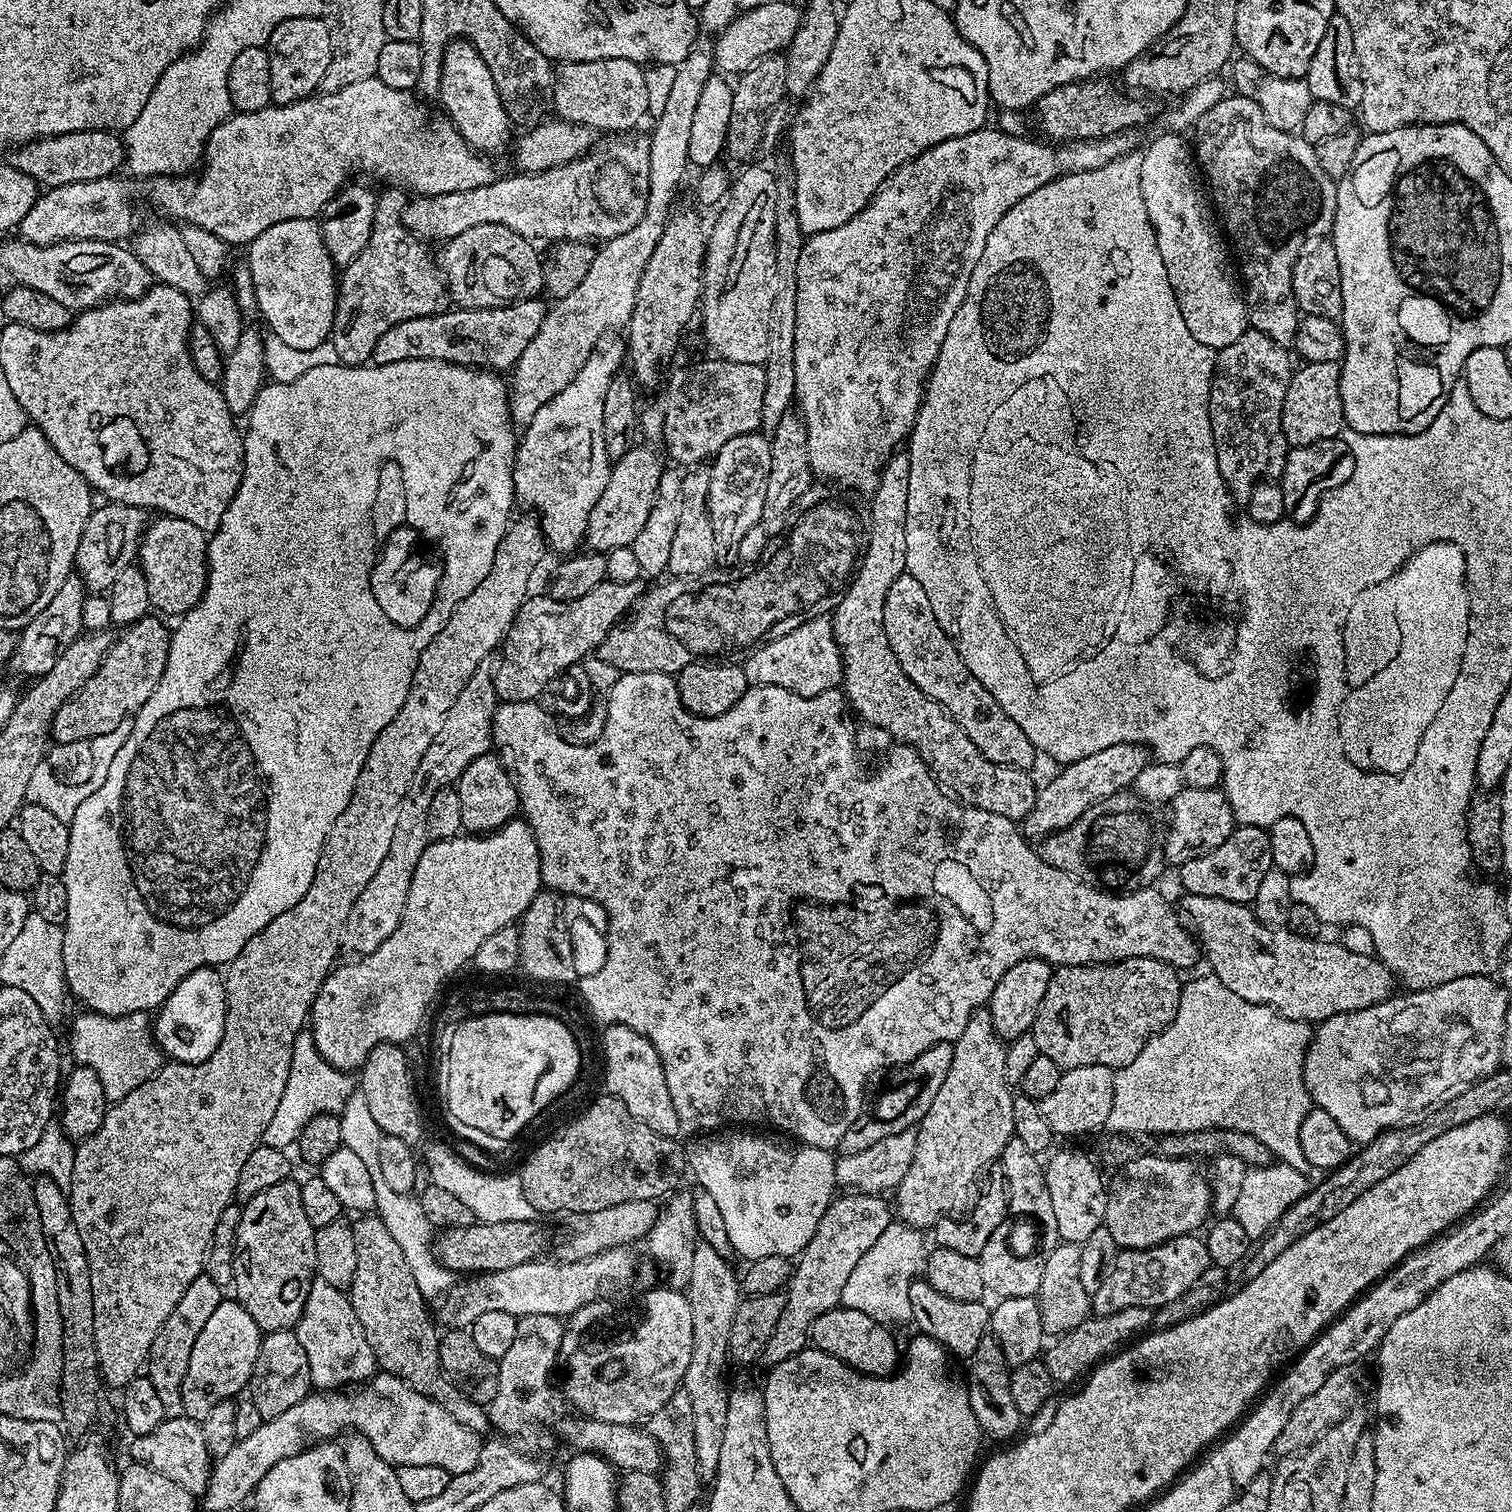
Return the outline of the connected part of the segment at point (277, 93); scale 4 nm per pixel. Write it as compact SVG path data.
M320 16L283 20L270 34L266 51L270 58L272 104L292 104L313 95L323 85L326 66L330 66L332 57L330 30Z

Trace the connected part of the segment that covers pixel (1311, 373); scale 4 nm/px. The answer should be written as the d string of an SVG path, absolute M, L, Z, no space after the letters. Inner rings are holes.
M1301 363L1293 371L1292 381L1286 390L1286 402L1282 402L1282 434L1286 434L1289 449L1310 446L1323 440L1335 440L1345 428L1339 363Z

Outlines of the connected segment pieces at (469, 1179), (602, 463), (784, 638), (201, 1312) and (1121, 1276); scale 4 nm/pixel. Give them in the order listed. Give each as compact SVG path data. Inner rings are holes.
M425 1141L420 1148L423 1165L429 1171L432 1184L447 1190L461 1199L467 1207L474 1212L476 1218L483 1223L530 1221L536 1220L538 1213L532 1207L529 1199L522 1190L522 1182L519 1173L496 1176L476 1170L460 1158L451 1148L442 1142Z
M612 339L601 340L569 384L536 411L516 446L516 466L512 469L515 499L544 511L538 523L547 547L564 552L560 554L571 553L575 549L572 547L583 541L590 510L606 490L610 461L602 426L602 402L610 378L626 364L625 341Z
M827 615L813 616L802 622L802 626L790 630L790 634L773 635L767 642L753 647L743 657L742 667L749 685L778 686L803 696L817 696L837 687L844 675L840 647L836 644L832 621Z
M206 1274L194 1278L190 1282L186 1294L178 1306L174 1306L174 1314L166 1318L162 1330L158 1330L158 1338L154 1338L154 1346L150 1346L150 1354L146 1361L146 1375L148 1381L158 1393L158 1399L162 1401L162 1410L167 1419L173 1420L184 1415L182 1406L182 1382L186 1378L186 1370L190 1367L190 1350L194 1350L194 1342L198 1342L198 1334L202 1334L202 1326L214 1310L218 1310L222 1299L222 1289Z
M1199 1235L1176 1236L1165 1244L1155 1244L1152 1248L1126 1248L1117 1251L1112 1269L1106 1274L1102 1286L1091 1293L1090 1308L1097 1316L1114 1314L1130 1306L1158 1309L1164 1303L1185 1294L1190 1286L1202 1277L1209 1267L1208 1247Z

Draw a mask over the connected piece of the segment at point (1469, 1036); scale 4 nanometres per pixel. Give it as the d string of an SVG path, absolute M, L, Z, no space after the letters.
M1491 975L1486 976L1459 976L1445 984L1435 986L1424 986L1419 990L1412 990L1409 996L1393 995L1391 998L1375 1004L1369 1008L1363 1008L1357 1012L1343 1012L1337 1016L1331 1016L1330 1019L1323 1021L1315 1029L1311 1039L1311 1044L1305 1054L1304 1062L1304 1080L1305 1086L1315 1107L1326 1110L1338 1126L1357 1145L1363 1146L1372 1141L1375 1136L1380 1136L1389 1128L1403 1128L1423 1117L1429 1110L1435 1109L1441 1102L1457 1095L1465 1086L1475 1084L1477 1080L1486 1078L1491 1072L1497 1071L1501 1067L1500 1051L1502 1050L1502 1030L1506 1022L1506 1010L1510 1006L1509 989L1505 988L1503 983L1492 981Z

